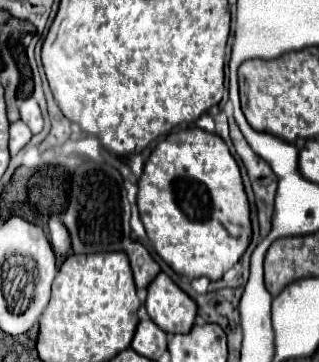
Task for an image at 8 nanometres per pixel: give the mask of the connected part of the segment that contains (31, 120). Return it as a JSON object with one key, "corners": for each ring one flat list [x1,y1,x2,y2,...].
{"corners":[[27,98,19,106,19,110,21,110,21,120,33,130,33,134,39,134,43,130,43,116,41,116,41,110,35,98]]}

